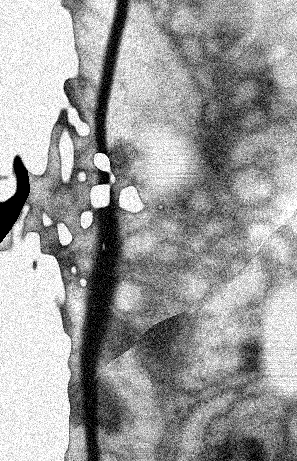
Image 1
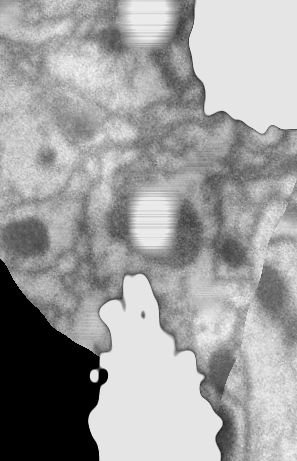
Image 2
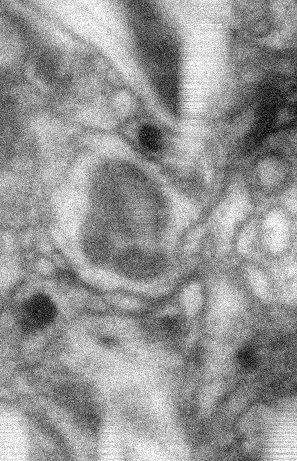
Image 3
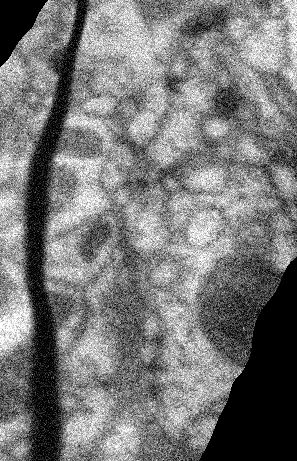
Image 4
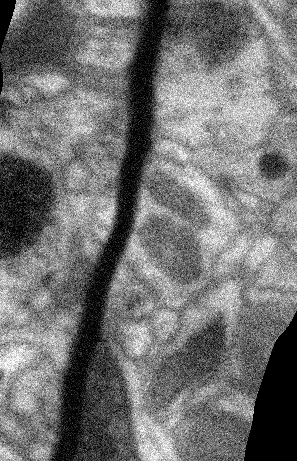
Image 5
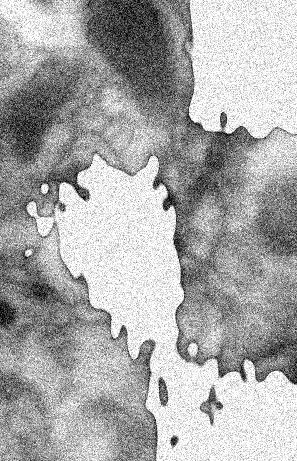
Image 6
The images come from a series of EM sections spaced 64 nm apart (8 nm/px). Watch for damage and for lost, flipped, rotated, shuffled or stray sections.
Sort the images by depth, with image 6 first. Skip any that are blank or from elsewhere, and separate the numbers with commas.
6, 5, 4, 3, 2, 1

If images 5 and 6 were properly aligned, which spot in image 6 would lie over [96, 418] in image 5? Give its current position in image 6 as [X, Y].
[130, 19]

